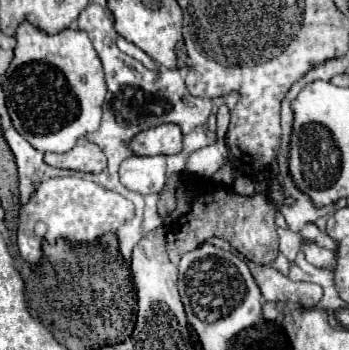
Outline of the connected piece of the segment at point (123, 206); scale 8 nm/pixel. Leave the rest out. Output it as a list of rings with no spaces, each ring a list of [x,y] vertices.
[[[54,177],[48,181],[42,181],[34,195],[28,199],[28,203],[21,207],[18,224],[18,249],[20,255],[28,261],[28,263],[38,263],[42,257],[42,239],[54,241],[58,237],[64,237],[68,241],[78,241],[78,243],[88,243],[94,241],[96,237],[100,237],[106,231],[116,231],[120,225],[124,225],[126,221],[130,221],[134,217],[134,205],[132,201],[128,201],[126,197],[122,197],[116,191],[106,191],[102,185],[88,181],[88,179],[80,179],[80,177]]]

